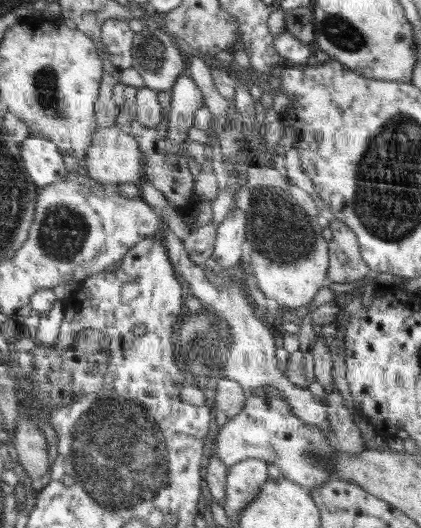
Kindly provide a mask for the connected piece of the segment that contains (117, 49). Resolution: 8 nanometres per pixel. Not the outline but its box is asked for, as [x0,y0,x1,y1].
[102,18,134,70]

